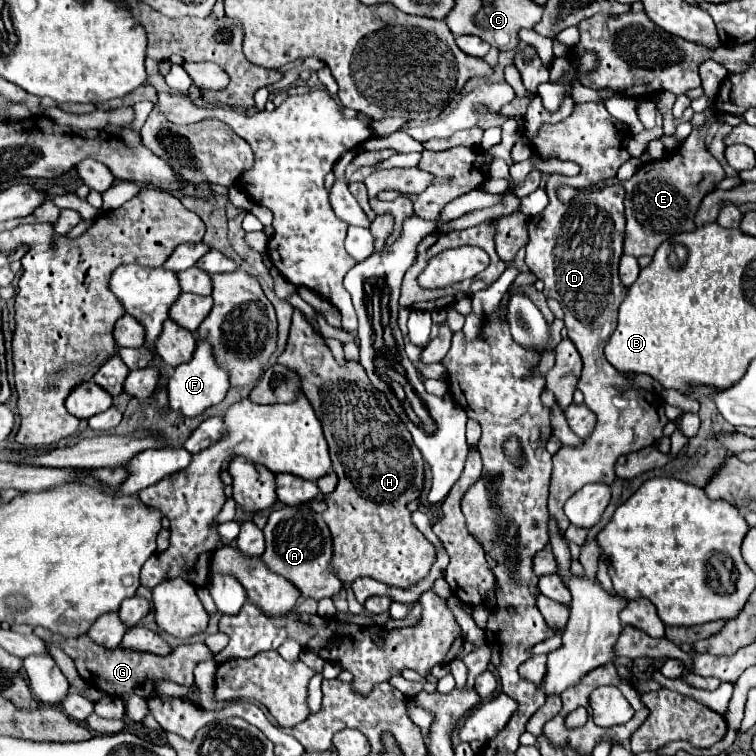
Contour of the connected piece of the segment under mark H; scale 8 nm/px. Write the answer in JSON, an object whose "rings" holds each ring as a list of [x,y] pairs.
{"rings":[[[295,309],[293,313],[289,341],[285,351],[279,355],[277,363],[301,375],[301,391],[311,401],[323,425],[325,439],[329,443],[329,455],[333,461],[333,471],[339,477],[335,491],[327,495],[327,511],[323,511],[323,519],[333,535],[335,555],[331,563],[339,579],[343,583],[353,583],[359,577],[371,577],[389,587],[407,589],[419,579],[427,577],[435,561],[435,549],[413,525],[411,511],[407,509],[407,503],[415,501],[421,495],[425,483],[425,463],[405,423],[401,423],[401,419],[397,419],[397,413],[391,411],[385,395],[369,383],[369,377],[365,375],[365,369],[359,363],[347,361],[345,365],[339,365],[333,359],[323,337],[315,331],[315,327],[305,319],[305,315],[299,309]]]}

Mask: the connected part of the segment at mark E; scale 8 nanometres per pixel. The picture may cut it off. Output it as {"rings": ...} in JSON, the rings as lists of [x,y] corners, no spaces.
{"rings":[[[705,129],[697,131],[687,137],[685,145],[681,145],[677,151],[669,155],[669,159],[653,161],[641,165],[635,175],[625,181],[625,219],[627,219],[627,231],[625,231],[625,253],[633,257],[641,255],[653,255],[657,247],[667,241],[671,235],[693,231],[695,229],[695,213],[701,203],[701,197],[705,197],[709,191],[715,191],[717,183],[725,179],[725,171],[721,163],[707,151],[705,147]]]}

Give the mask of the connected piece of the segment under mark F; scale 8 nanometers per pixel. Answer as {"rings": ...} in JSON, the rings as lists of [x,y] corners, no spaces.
{"rings":[[[199,339],[197,349],[193,353],[193,359],[185,365],[179,365],[171,379],[167,381],[167,395],[169,395],[169,405],[173,411],[179,411],[185,417],[195,417],[201,415],[207,407],[213,407],[221,403],[229,391],[229,373],[215,361],[213,347]]]}

